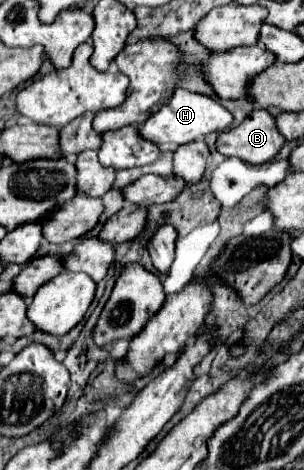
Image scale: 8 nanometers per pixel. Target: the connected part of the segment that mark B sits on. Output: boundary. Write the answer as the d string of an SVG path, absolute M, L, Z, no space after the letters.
M256 109L238 127L220 133L216 147L222 155L260 165L274 159L284 143L286 137L280 135L276 117L268 109Z

